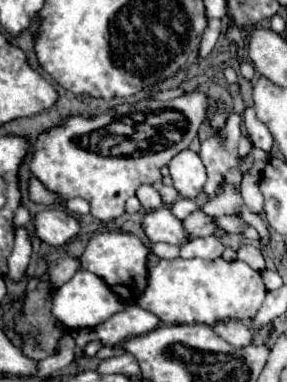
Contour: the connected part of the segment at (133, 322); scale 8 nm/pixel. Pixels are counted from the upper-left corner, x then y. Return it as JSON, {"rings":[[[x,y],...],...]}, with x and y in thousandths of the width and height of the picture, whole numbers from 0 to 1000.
{"rings":[[[463,796],[456,806],[408,817],[373,843],[359,843],[352,853],[338,853],[324,864],[254,869],[254,885],[261,885],[268,906],[296,906],[324,890],[352,890],[366,906],[394,911],[394,906],[422,901],[436,885],[512,874],[547,853],[554,853],[554,832],[533,817],[498,812],[477,796]]]}

